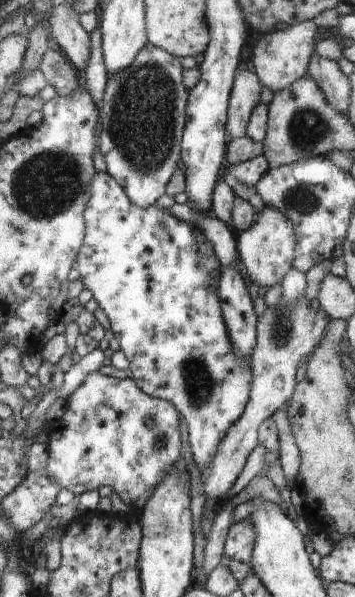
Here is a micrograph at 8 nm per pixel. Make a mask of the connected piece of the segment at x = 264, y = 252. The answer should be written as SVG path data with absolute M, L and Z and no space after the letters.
M265 205L261 213L256 214L253 225L235 236L236 248L242 263L242 270L247 282L253 280L264 293L268 288L277 285L293 267L296 249L296 227L284 213Z

